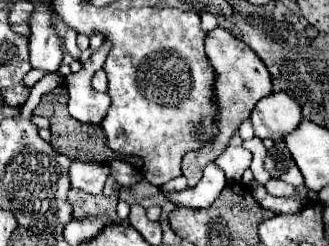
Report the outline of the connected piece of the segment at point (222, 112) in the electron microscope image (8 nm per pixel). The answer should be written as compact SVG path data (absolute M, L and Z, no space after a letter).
M216 28L206 36L206 56L210 66L214 66L214 88L212 88L212 98L216 106L216 124L218 124L218 134L206 142L200 150L190 150L182 158L182 174L188 178L188 188L194 188L200 178L202 170L208 162L214 162L216 156L228 146L232 134L238 130L238 126L250 118L256 102L260 98L266 98L272 92L272 80L270 74L264 66L264 62L238 38L234 38L230 32Z

